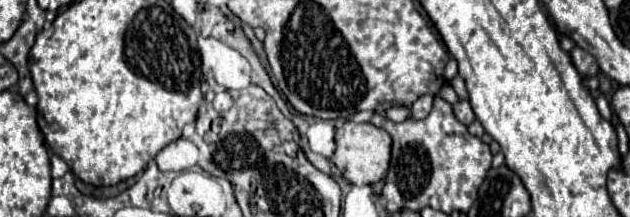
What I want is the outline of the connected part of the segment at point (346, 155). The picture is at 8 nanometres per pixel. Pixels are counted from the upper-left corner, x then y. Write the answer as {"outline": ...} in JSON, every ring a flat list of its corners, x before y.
{"outline":[[347,120,336,128,336,150,330,160,340,168,342,176,350,184,372,184,382,180,388,170,390,146,392,146,392,138,386,130,376,128,370,122,357,123]]}

